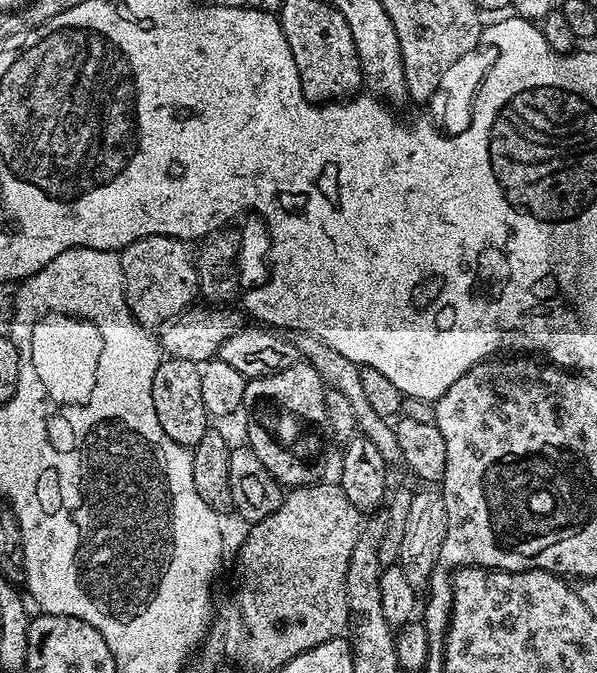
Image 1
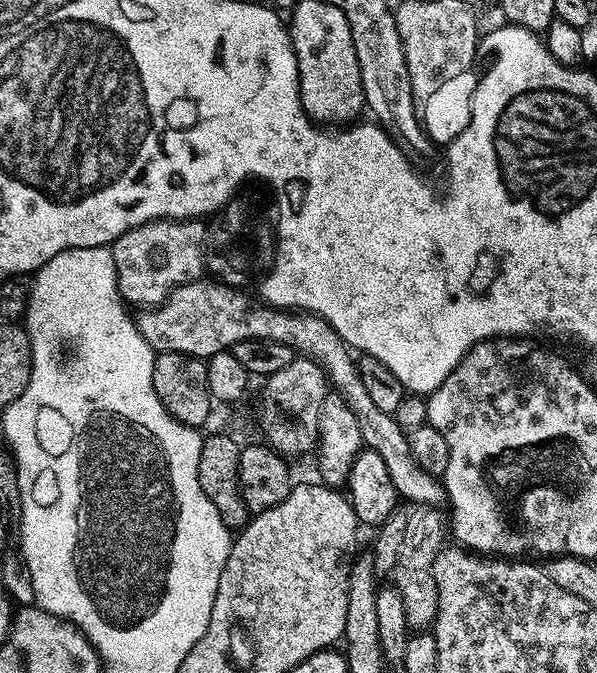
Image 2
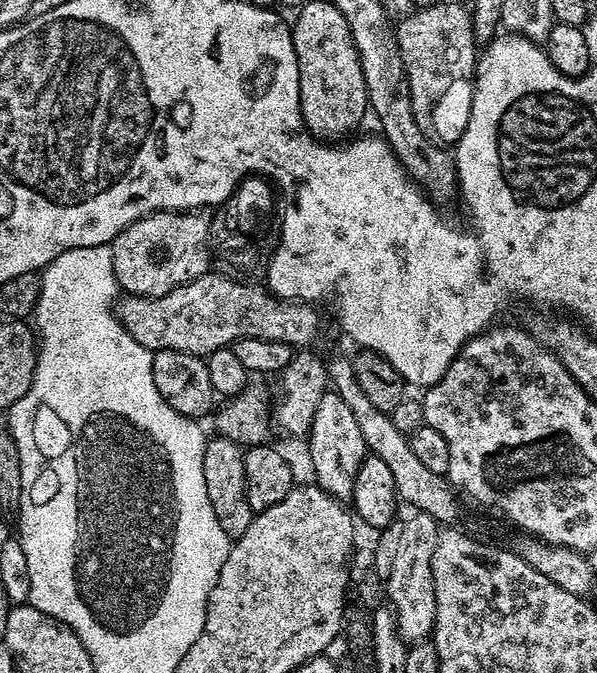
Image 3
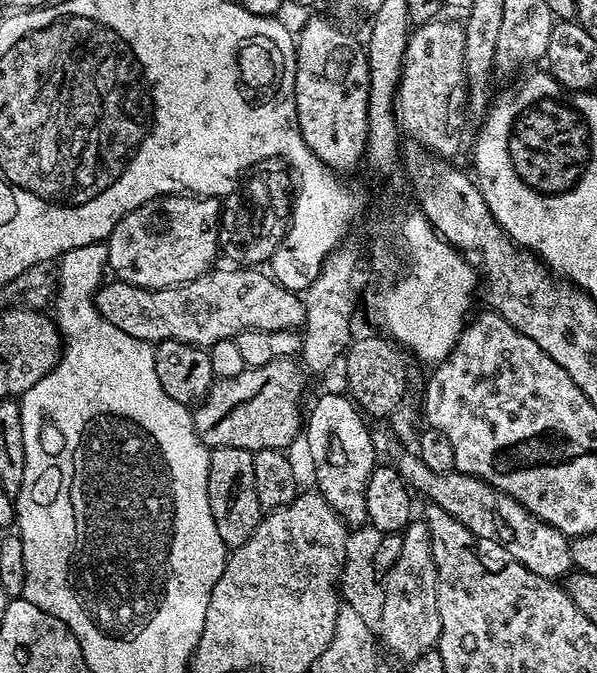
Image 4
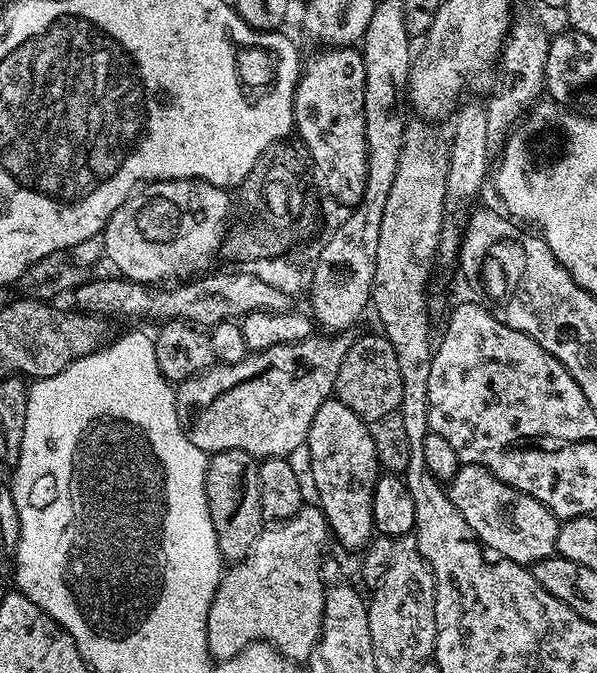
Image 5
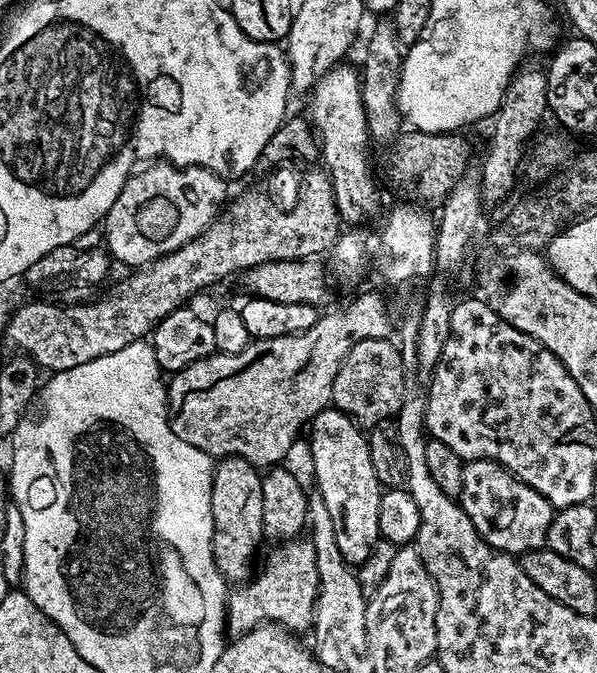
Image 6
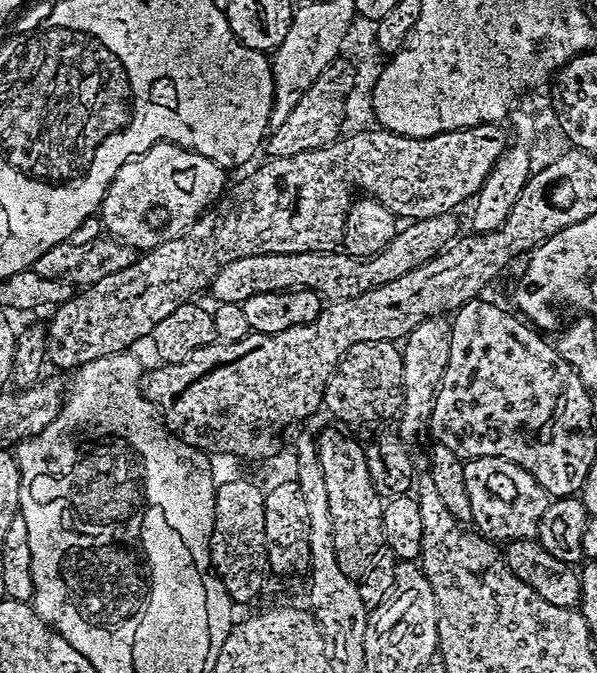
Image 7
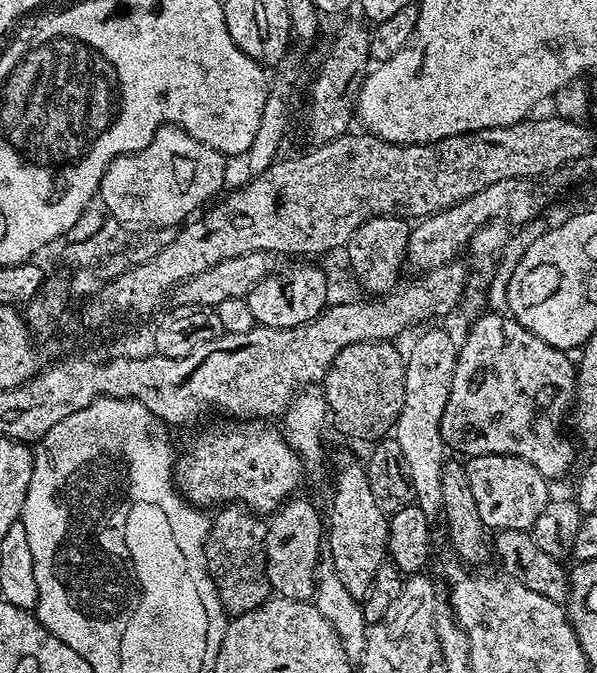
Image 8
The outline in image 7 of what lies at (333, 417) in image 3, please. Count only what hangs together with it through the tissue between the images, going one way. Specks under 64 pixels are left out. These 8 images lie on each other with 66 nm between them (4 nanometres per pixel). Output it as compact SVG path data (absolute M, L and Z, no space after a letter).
M336 428L326 429L320 437L316 436L314 441L323 477L326 478L335 557L338 558L339 569L356 582L370 570L385 547L382 526L385 501L374 490L374 482L370 482L370 470L366 470L365 445L359 444L352 437L355 435Z

